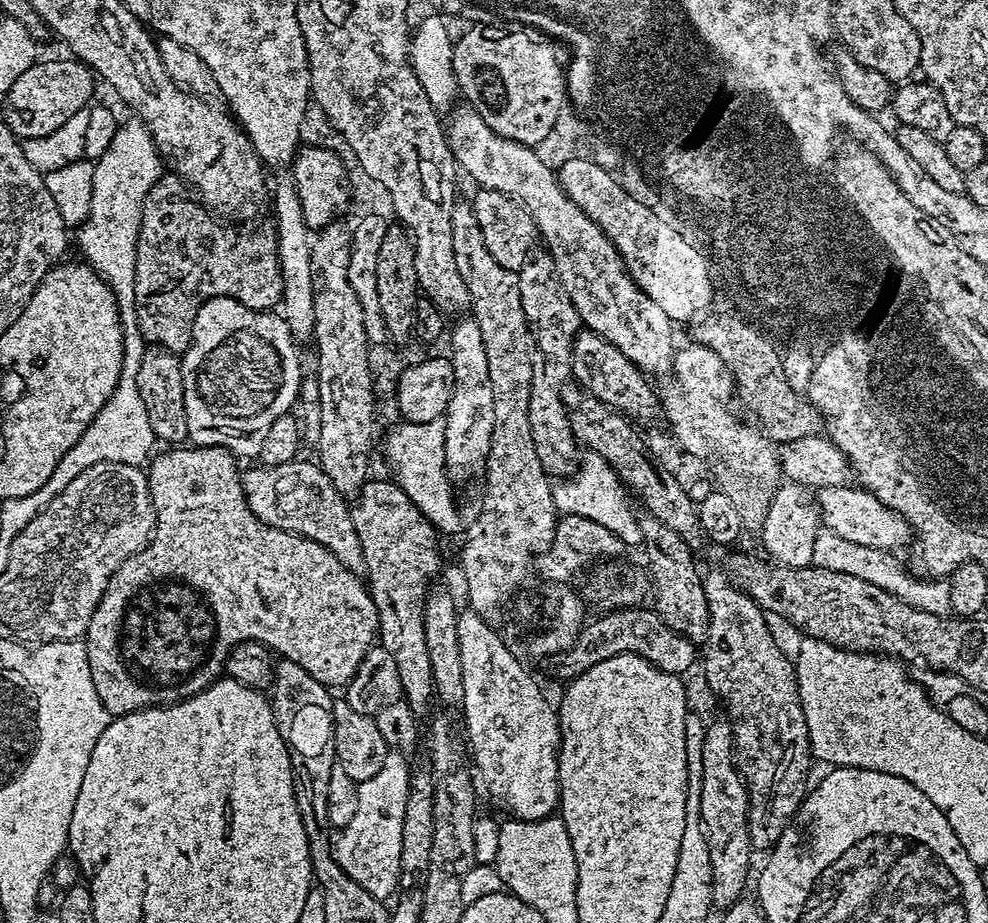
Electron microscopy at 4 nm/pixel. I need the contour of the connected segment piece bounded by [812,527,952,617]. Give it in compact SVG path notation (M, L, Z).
M821 527L818 538L814 538L814 558L812 564L822 570L834 570L838 574L851 574L853 578L862 578L862 582L870 582L870 586L878 586L894 594L902 602L924 610L926 614L947 617L952 612L950 606L950 590L948 580L944 578L925 578L908 568L899 560L895 551L874 546L858 546L858 542L850 542L847 538L838 538L834 530Z

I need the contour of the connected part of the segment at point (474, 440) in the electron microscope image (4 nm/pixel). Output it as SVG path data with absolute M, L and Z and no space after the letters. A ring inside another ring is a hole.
M462 318L452 330L450 330L450 346L448 357L451 368L454 370L454 391L450 402L447 404L445 419L445 462L447 469L456 477L464 476L472 470L479 471L488 459L490 438L493 436L494 426L494 400L493 386L490 381L490 366L487 365L485 342L482 341L482 332L478 328L475 319Z

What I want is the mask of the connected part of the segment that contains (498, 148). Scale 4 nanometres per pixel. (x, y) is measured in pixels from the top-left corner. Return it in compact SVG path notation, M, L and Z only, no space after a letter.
M470 106L457 107L451 113L452 121L447 121L446 135L448 145L454 154L459 171L464 172L480 188L498 190L512 200L517 200L525 210L532 215L536 230L541 241L548 243L547 251L551 253L554 266L558 270L558 278L562 278L562 286L566 286L566 294L570 294L570 302L574 302L574 310L578 310L581 325L587 331L598 334L610 342L634 367L645 374L651 372L672 372L674 343L672 344L672 328L674 321L658 307L658 302L650 298L637 286L634 278L628 273L614 242L606 238L606 234L570 199L560 185L560 177L542 157L535 147L519 144L508 138L502 138L486 126L486 122Z

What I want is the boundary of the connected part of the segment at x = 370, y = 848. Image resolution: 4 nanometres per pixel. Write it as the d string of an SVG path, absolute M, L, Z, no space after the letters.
M389 751L382 770L378 770L374 778L359 781L358 810L350 826L342 829L334 840L336 861L345 874L382 901L387 901L397 891L400 882L402 814L406 814L410 775L410 767L404 760L407 759L401 753Z

